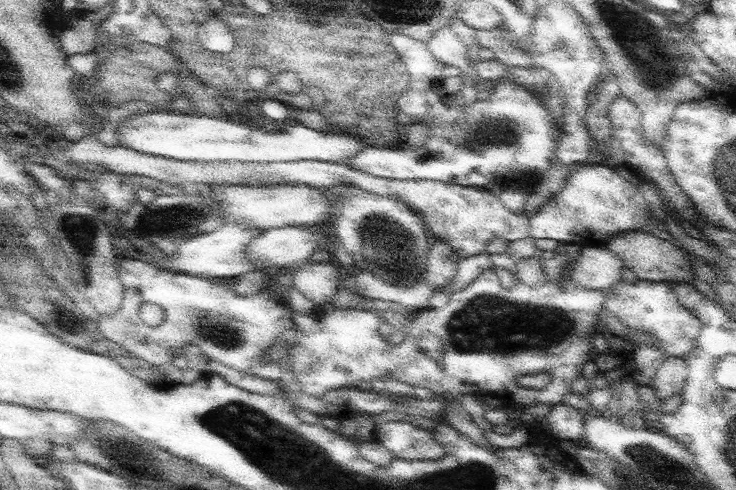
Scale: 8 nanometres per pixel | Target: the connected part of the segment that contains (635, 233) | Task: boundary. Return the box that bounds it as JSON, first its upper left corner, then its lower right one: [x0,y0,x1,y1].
[604,230,694,283]

